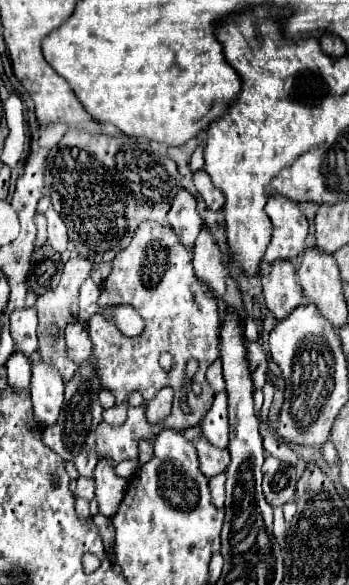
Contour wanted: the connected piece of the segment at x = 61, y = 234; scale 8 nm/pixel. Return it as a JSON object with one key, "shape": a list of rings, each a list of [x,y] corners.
{"shape":[[[50,207],[46,211],[46,219],[48,219],[48,243],[58,251],[66,251],[68,245],[68,235],[66,235],[66,225],[60,219],[60,215]]]}

